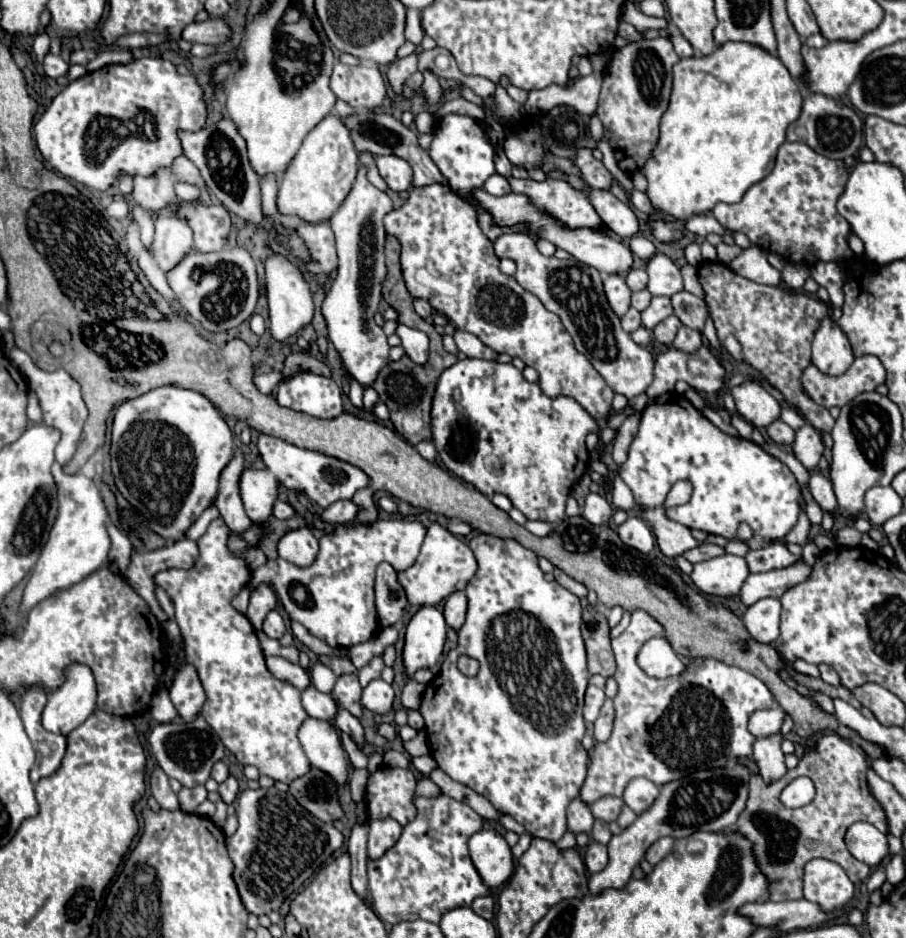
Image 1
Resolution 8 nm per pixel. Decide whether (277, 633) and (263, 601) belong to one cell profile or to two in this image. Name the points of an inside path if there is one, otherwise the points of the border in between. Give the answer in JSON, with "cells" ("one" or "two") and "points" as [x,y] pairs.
{"cells":"two","points":[[261,631],[265,617],[267,617],[267,615],[271,611],[274,611],[277,607],[279,607]]}

